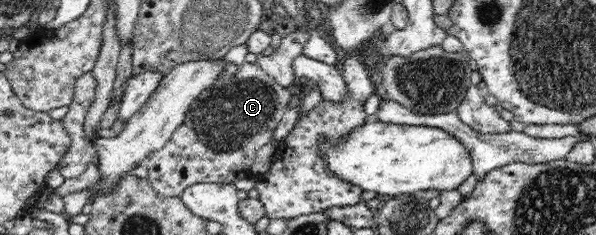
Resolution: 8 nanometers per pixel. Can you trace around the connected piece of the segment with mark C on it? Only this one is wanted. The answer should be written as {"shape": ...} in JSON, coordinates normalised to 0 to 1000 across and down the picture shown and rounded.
{"shape":[[[409,264],[401,277],[396,315],[371,319],[322,443],[310,515],[292,557],[280,617],[243,689],[252,783],[273,838],[300,838],[317,787],[337,774],[393,783],[399,766],[423,753],[419,723],[430,677],[428,647],[456,596],[461,545],[485,464],[487,417],[485,383],[465,357],[430,268]]]}

